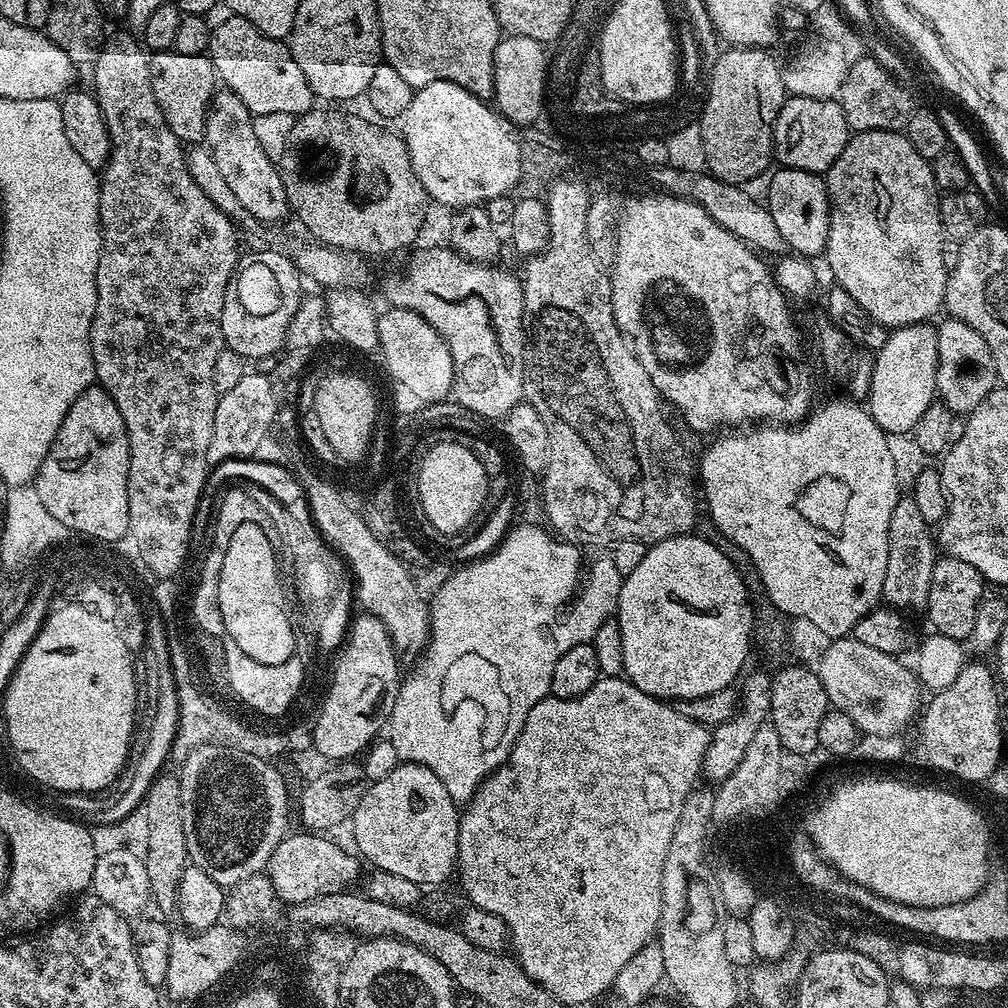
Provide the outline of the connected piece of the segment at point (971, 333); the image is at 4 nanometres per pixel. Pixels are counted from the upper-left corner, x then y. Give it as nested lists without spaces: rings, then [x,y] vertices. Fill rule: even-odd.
[[[944,318],[944,321],[938,324],[936,337],[938,338],[936,391],[939,399],[953,414],[972,412],[998,384],[990,346],[986,346],[982,334],[978,334],[974,326],[966,326],[966,322],[951,318]]]

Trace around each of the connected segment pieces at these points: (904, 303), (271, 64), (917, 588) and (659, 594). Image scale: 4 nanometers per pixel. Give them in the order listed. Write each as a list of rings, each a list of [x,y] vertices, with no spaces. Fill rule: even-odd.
[[[882,130],[858,132],[849,139],[848,145],[842,150],[842,154],[838,154],[838,158],[828,169],[826,183],[828,185],[828,246],[826,257],[828,256],[828,268],[832,271],[833,278],[836,279],[833,281],[842,290],[846,290],[846,294],[850,294],[850,298],[854,298],[854,302],[858,302],[858,306],[862,306],[862,310],[866,310],[866,314],[871,320],[875,320],[877,324],[882,324],[889,330],[901,328],[907,324],[931,321],[933,319],[931,316],[944,308],[944,290],[948,281],[946,260],[944,264],[946,237],[940,221],[941,193],[934,182],[931,163],[926,158],[922,158],[922,154],[918,154],[918,150],[914,150],[914,146],[910,146],[907,135],[900,132],[883,132]]]
[[[225,15],[225,20],[212,30],[212,41],[207,50],[216,75],[227,91],[238,94],[253,117],[283,113],[295,118],[305,116],[314,107],[310,82],[298,62],[294,62],[291,47],[284,40],[275,40],[258,30],[246,18]]]
[[[901,495],[900,500],[894,506],[894,511],[890,516],[890,530],[888,531],[888,554],[886,577],[883,578],[883,599],[889,607],[900,612],[908,612],[914,608],[923,609],[928,602],[930,582],[933,578],[933,566],[938,559],[938,550],[933,537],[926,535],[930,532],[929,525],[926,524],[922,514],[918,509],[913,495]]]
[[[696,535],[675,536],[669,540],[659,540],[657,544],[651,545],[646,558],[642,558],[634,574],[623,577],[620,586],[620,602],[614,613],[615,619],[620,621],[622,630],[623,675],[631,680],[634,686],[638,686],[638,690],[651,696],[659,696],[665,702],[698,699],[704,695],[714,694],[715,691],[723,688],[732,688],[736,684],[734,683],[736,675],[743,670],[744,663],[748,660],[748,647],[753,647],[754,644],[754,619],[752,620],[752,608],[748,605],[750,593],[740,576],[740,571],[730,562],[730,558],[726,558],[723,547],[715,548],[710,541]]]

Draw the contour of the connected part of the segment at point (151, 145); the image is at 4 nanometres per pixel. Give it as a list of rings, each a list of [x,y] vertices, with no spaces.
[[[131,31],[116,32],[105,39],[100,47],[92,72],[92,84],[96,101],[100,103],[102,114],[106,118],[106,126],[110,134],[110,154],[108,162],[102,169],[100,181],[100,261],[96,275],[96,309],[90,326],[90,350],[96,371],[99,387],[104,388],[110,398],[114,398],[114,406],[118,406],[118,414],[122,414],[122,422],[126,422],[128,435],[128,530],[131,539],[142,550],[150,550],[154,564],[160,568],[170,566],[170,558],[187,555],[192,538],[192,523],[200,495],[204,489],[210,466],[206,462],[206,450],[210,450],[210,438],[214,438],[214,410],[218,393],[214,390],[214,362],[218,354],[226,346],[222,334],[222,302],[226,298],[226,286],[236,270],[238,251],[236,252],[237,225],[224,214],[195,184],[187,168],[186,152],[180,140],[166,126],[162,118],[162,110],[158,110],[158,102],[154,98],[154,90],[150,86],[149,53],[143,43],[136,40]]]

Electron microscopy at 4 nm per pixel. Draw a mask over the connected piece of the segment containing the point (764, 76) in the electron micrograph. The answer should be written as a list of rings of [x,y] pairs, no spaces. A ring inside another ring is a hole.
[[[728,46],[719,53],[717,61],[714,62],[713,76],[708,80],[712,84],[711,100],[708,101],[707,111],[703,111],[698,117],[698,132],[710,134],[698,135],[706,136],[699,140],[703,146],[703,155],[709,160],[707,171],[726,183],[747,185],[747,180],[762,175],[764,171],[767,173],[768,163],[773,163],[772,128],[776,125],[780,107],[784,105],[786,91],[781,65],[776,65],[776,60],[770,53],[771,51],[763,48]]]

